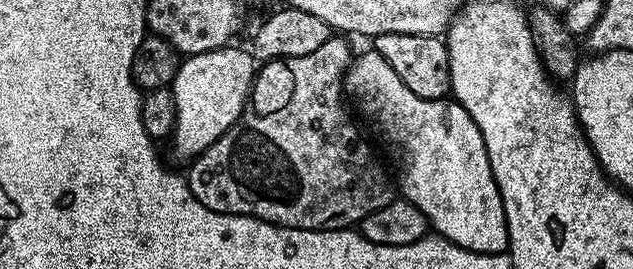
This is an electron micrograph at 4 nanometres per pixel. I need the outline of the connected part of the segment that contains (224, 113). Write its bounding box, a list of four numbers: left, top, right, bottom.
[170,44,257,160]

